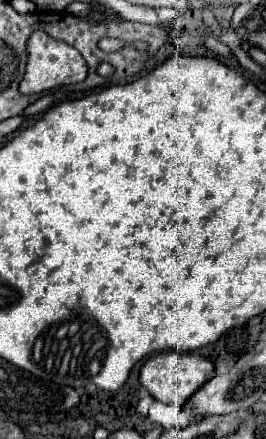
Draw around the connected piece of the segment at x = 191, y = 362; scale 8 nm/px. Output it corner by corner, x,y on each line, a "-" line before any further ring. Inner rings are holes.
165,352
165,354
155,354
149,358
141,372
139,372
139,382
143,388
149,390
149,394
163,402
163,404
177,404
183,406
195,390
199,390
205,382
209,382
215,376
213,372
213,362
199,356
199,354
177,354
177,352

